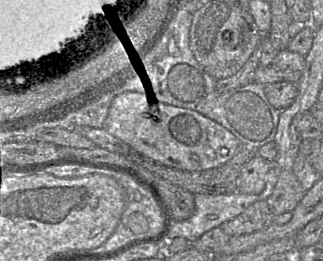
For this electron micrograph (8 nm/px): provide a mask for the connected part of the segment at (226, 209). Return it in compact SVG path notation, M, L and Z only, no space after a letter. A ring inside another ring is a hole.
M275 165L271 166L266 175L265 187L259 194L245 194L238 191L218 195L203 193L194 194L195 208L193 214L185 220L174 220L169 229L167 241L176 237L184 237L186 240L188 240L189 243L193 243L205 232L219 227L224 222L229 221L241 214L254 202L267 200L272 194L273 189L277 183L279 171L280 170Z

